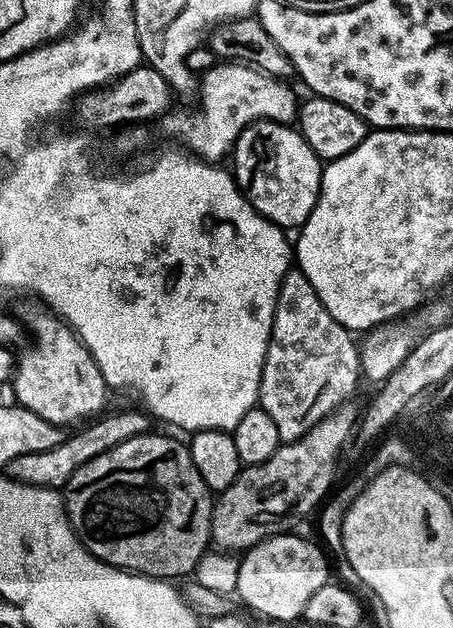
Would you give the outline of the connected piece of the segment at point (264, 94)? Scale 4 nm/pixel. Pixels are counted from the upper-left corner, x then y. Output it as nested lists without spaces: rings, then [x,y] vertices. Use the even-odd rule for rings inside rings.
[[[218,63],[199,78],[200,105],[204,113],[164,114],[162,124],[172,137],[184,141],[187,152],[209,162],[223,162],[223,157],[233,152],[240,132],[257,121],[270,120],[292,123],[298,117],[298,97],[292,94],[287,80],[269,77],[257,69],[239,63]]]

